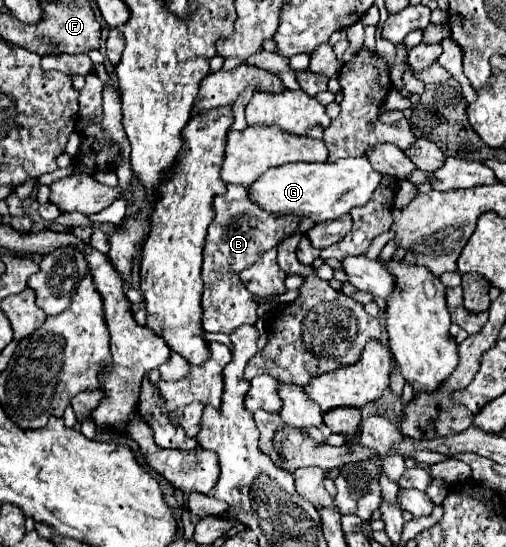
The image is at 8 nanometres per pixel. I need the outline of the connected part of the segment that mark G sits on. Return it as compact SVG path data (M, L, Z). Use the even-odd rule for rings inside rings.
M342 158L336 162L322 164L284 164L282 168L274 168L266 172L266 176L258 178L250 188L248 196L268 208L274 214L294 214L306 216L310 220L328 222L348 214L354 206L364 206L370 200L370 194L380 186L382 174L370 166L368 158Z

